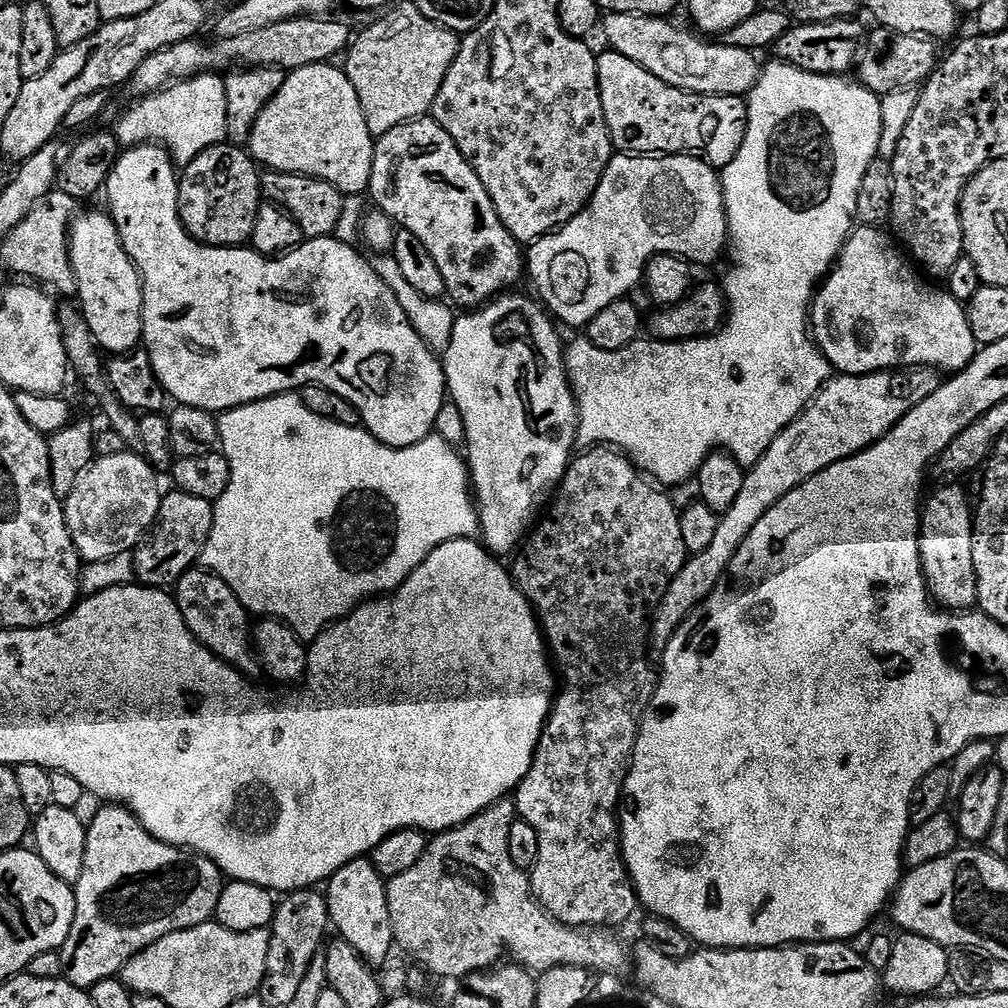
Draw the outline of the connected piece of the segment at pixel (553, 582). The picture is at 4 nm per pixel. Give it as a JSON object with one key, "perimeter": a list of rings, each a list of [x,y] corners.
{"perimeter":[[[592,446],[581,452],[584,453],[581,456],[579,453],[564,471],[564,479],[560,481],[543,513],[544,521],[537,528],[535,525],[531,529],[530,535],[523,541],[515,557],[517,560],[510,564],[513,580],[519,586],[521,594],[532,605],[536,619],[540,621],[540,630],[544,634],[551,663],[562,681],[552,701],[552,713],[548,715],[548,723],[544,725],[540,735],[530,770],[526,778],[522,778],[522,782],[516,787],[514,803],[517,817],[530,822],[530,826],[534,826],[535,832],[538,833],[538,862],[530,869],[532,894],[536,897],[536,901],[555,920],[560,920],[570,928],[587,930],[603,926],[609,930],[616,930],[619,929],[619,924],[626,923],[635,914],[636,908],[638,909],[636,887],[632,884],[628,867],[624,865],[624,856],[620,852],[618,809],[622,803],[624,783],[632,765],[636,735],[640,729],[640,717],[644,715],[646,706],[651,705],[652,695],[655,694],[658,683],[657,669],[652,669],[652,664],[648,661],[652,614],[662,602],[670,582],[674,582],[678,570],[682,570],[682,566],[688,561],[690,553],[686,542],[682,542],[680,512],[674,506],[671,495],[663,487],[653,483],[623,452],[611,446]]]}

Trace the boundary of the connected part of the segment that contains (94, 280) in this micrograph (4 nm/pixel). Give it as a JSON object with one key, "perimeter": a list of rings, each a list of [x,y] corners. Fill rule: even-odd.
{"perimeter":[[[107,211],[77,215],[68,234],[68,253],[78,282],[78,307],[96,343],[105,353],[112,352],[108,354],[127,354],[139,349],[144,338],[144,284],[136,264],[122,246],[111,215]]]}

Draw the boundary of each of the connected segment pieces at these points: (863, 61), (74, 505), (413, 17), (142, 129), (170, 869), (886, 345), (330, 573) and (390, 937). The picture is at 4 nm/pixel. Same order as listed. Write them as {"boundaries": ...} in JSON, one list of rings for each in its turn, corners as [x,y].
{"boundaries":[[[[879,26],[873,27],[867,33],[866,43],[863,45],[862,53],[858,61],[858,83],[860,87],[872,92],[878,97],[886,97],[892,92],[900,89],[915,89],[917,86],[923,85],[924,81],[936,71],[938,67],[938,56],[936,60],[937,41],[932,40],[929,36],[915,36],[914,34],[898,34],[889,28]]],[[[126,451],[110,458],[97,456],[93,460],[63,501],[66,526],[81,561],[93,564],[135,549],[160,509],[162,491],[156,479],[156,469],[135,452]]],[[[414,2],[400,4],[393,12],[385,11],[384,17],[377,24],[369,24],[361,32],[364,33],[357,40],[355,37],[351,41],[346,52],[348,61],[343,62],[342,69],[357,91],[370,134],[379,138],[400,124],[427,117],[434,106],[434,98],[438,90],[442,90],[442,82],[458,54],[461,37],[438,22],[430,22],[430,18],[426,18],[426,14],[422,14],[422,10],[418,10]]],[[[219,75],[194,76],[135,101],[136,104],[114,127],[117,142],[125,149],[153,143],[165,148],[172,163],[183,166],[202,150],[227,141],[226,90]]],[[[121,805],[100,806],[87,830],[86,862],[82,862],[82,878],[78,878],[74,886],[74,926],[70,926],[70,934],[59,954],[64,963],[63,979],[69,980],[75,988],[91,990],[106,978],[119,977],[126,962],[146,950],[146,946],[158,942],[158,938],[209,923],[215,917],[226,880],[213,860],[154,838],[139,818]]],[[[853,227],[839,260],[824,277],[812,301],[810,335],[816,341],[816,347],[837,373],[846,376],[865,376],[871,372],[907,370],[917,366],[934,368],[944,374],[961,372],[978,351],[974,334],[970,334],[965,305],[947,290],[940,289],[939,292],[923,284],[916,277],[917,269],[899,251],[896,253],[892,249],[893,237],[884,231],[883,227]]],[[[285,394],[271,396],[268,400],[256,400],[252,404],[244,404],[240,408],[231,408],[218,420],[220,426],[220,448],[224,457],[230,462],[230,486],[226,486],[226,494],[214,502],[214,522],[210,530],[210,538],[206,542],[199,563],[207,571],[214,573],[242,602],[249,613],[260,618],[280,620],[298,638],[305,642],[318,639],[324,629],[353,612],[365,600],[374,600],[378,596],[387,596],[394,592],[422,562],[438,546],[451,540],[467,540],[480,532],[480,513],[470,487],[470,473],[463,455],[460,456],[443,440],[439,434],[427,436],[409,448],[391,448],[380,440],[375,440],[363,427],[351,428],[338,422],[330,422],[326,418],[318,418],[314,410],[306,410],[299,395]]],[[[361,858],[346,862],[342,870],[338,870],[326,882],[328,898],[328,919],[335,935],[339,939],[350,942],[354,950],[371,968],[380,970],[388,960],[396,939],[394,926],[390,922],[390,902],[388,901],[388,885],[371,859]]]]}

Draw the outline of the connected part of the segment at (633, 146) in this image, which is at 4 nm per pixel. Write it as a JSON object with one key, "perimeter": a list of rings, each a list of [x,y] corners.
{"perimeter":[[[601,51],[596,57],[602,110],[606,114],[612,147],[620,154],[699,154],[713,168],[722,170],[736,157],[748,129],[748,105],[742,96],[699,96],[666,86],[662,78],[654,78],[638,62],[630,62],[622,54]]]}

